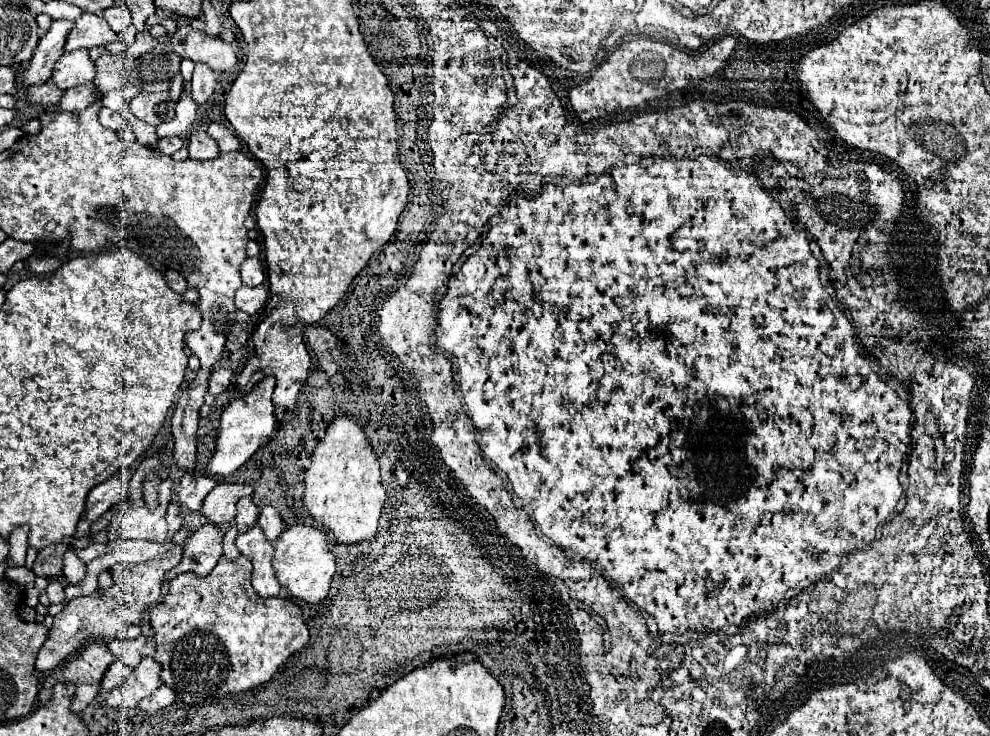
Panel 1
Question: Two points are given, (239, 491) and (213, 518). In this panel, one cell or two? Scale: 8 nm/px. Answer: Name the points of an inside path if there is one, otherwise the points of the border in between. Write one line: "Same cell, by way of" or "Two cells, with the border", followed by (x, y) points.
Same cell, by way of (220, 506)

